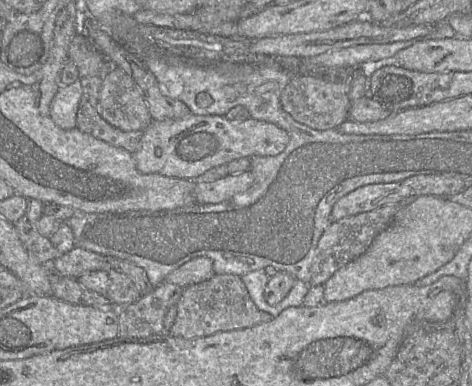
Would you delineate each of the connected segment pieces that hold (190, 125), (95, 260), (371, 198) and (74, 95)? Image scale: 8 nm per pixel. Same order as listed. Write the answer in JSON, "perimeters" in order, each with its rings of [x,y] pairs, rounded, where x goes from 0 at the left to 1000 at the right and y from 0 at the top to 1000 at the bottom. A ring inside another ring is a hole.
{"perimeters":[[[[422,301],[322,313],[303,339],[294,381],[282,399],[290,440],[301,451],[341,451],[354,459],[413,469],[447,435],[538,404],[585,404],[612,370],[610,345],[583,321],[525,306],[487,313],[477,301]]],[[[167,637],[121,663],[104,689],[125,712],[161,725],[184,705],[237,697],[227,663],[186,650]]],[[[852,472],[778,477],[720,513],[703,539],[699,570],[780,549],[809,534],[871,516],[869,490]]],[[[169,207],[125,228],[106,272],[106,301],[123,329],[136,337],[161,329],[161,301],[172,249],[174,218]]]]}

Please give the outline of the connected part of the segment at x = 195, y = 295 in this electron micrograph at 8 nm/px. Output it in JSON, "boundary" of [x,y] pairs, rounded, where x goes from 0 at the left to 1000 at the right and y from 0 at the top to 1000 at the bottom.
{"boundary":[[[453,710],[436,728],[390,746],[373,798],[373,824],[358,865],[390,878],[528,850],[578,826],[570,811],[544,798],[511,718],[492,710]]]}

